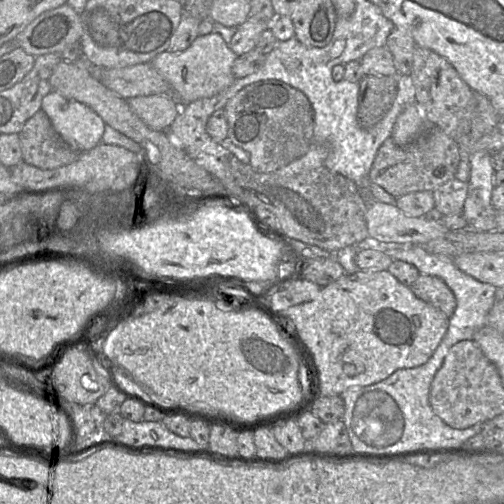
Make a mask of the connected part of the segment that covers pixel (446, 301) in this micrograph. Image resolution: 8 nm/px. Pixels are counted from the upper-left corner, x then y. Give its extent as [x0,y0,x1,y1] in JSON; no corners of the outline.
[409,274,455,318]

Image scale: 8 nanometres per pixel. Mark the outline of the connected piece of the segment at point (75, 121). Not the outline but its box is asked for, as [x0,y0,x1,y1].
[41,90,106,153]

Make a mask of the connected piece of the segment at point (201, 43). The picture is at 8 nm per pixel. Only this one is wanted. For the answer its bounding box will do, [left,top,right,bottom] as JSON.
[150,33,237,106]

